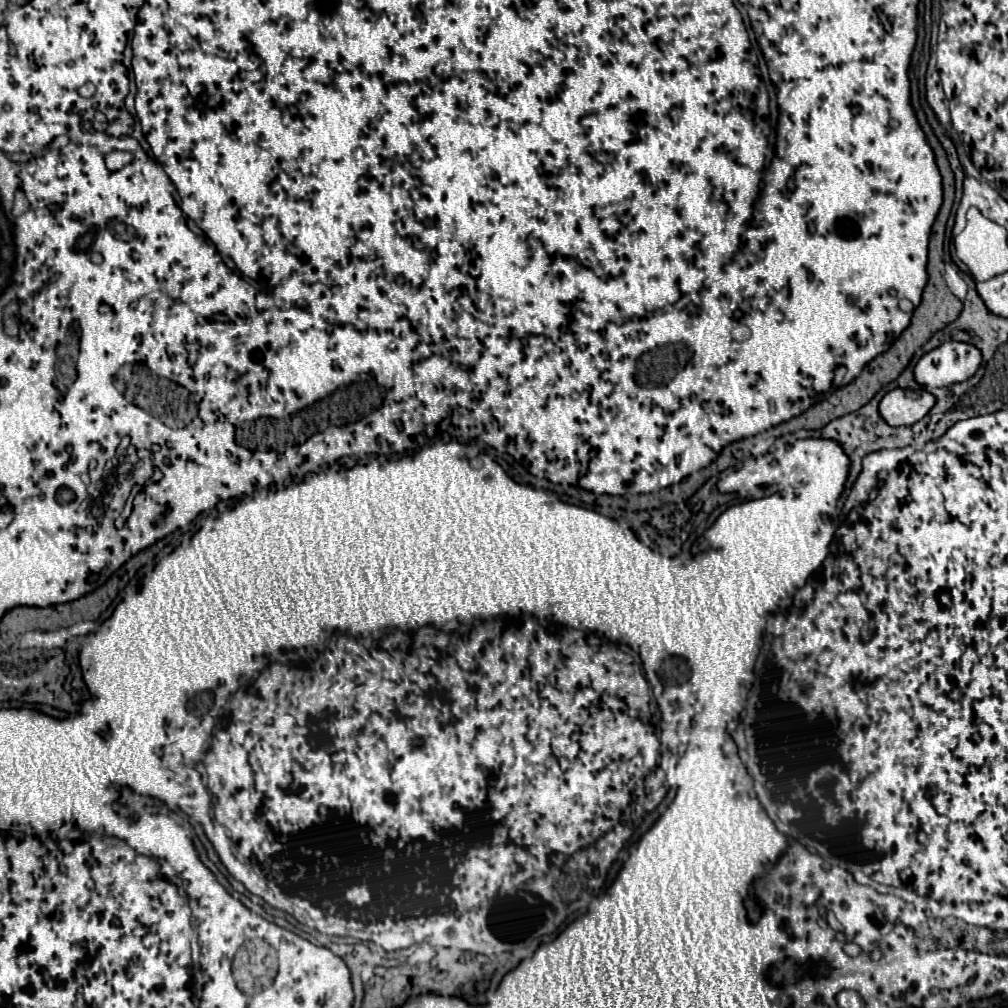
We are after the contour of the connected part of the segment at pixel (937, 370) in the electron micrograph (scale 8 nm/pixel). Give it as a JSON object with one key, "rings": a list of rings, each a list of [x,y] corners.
{"rings":[[[944,342],[926,352],[916,364],[916,380],[922,386],[948,386],[964,382],[980,368],[982,352],[966,342]]]}

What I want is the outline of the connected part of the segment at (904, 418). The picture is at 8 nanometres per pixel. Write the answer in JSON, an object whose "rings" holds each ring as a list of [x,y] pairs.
{"rings":[[[894,388],[888,390],[880,400],[880,416],[890,426],[912,426],[914,422],[922,420],[934,404],[936,398],[924,388]]]}

